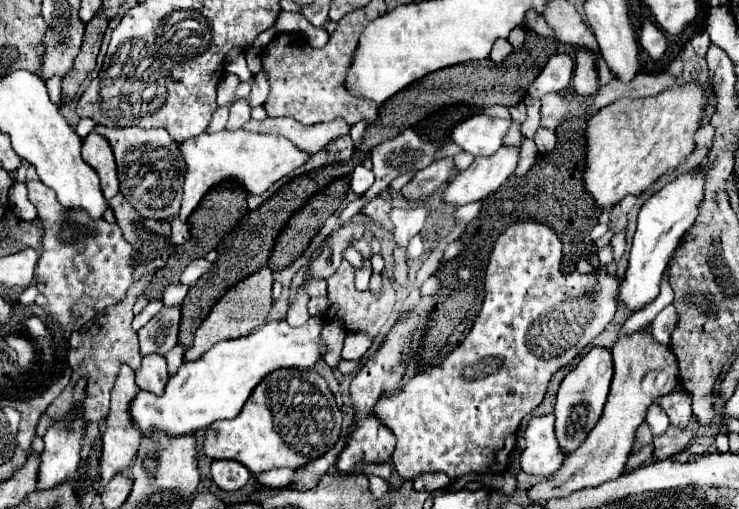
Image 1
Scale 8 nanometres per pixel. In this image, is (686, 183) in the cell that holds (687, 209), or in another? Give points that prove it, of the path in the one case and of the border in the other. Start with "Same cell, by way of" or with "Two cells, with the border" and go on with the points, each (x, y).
Same cell, by way of (687, 196)

